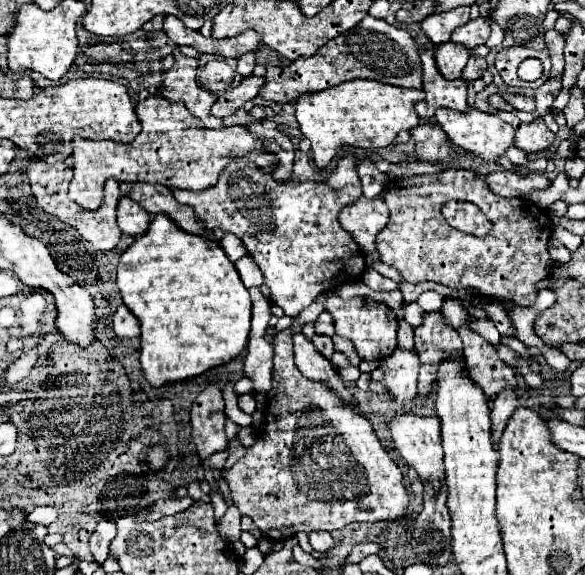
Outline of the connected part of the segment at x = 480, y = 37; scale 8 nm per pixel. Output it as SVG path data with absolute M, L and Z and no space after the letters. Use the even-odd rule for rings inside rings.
M478 16L466 24L462 24L462 28L456 28L452 32L452 42L464 44L466 48L476 48L480 44L484 44L490 36L490 22L484 16Z

